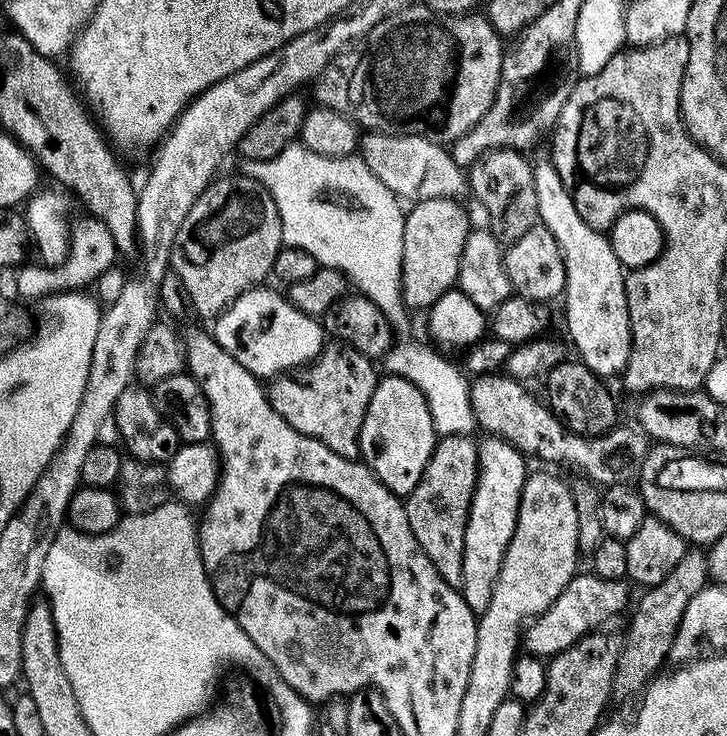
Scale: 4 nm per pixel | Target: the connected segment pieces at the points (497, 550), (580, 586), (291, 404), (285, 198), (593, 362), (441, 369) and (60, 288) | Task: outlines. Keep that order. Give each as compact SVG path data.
M488 436L478 444L480 450L480 476L476 479L476 489L472 495L472 505L466 522L466 538L462 550L462 582L459 592L464 595L466 606L477 614L490 606L506 550L514 538L518 522L518 510L524 483L530 475L529 461L523 452L510 446L497 436Z
M591 572L577 573L550 607L542 615L529 621L523 629L523 649L529 655L551 658L562 649L568 649L586 633L603 629L607 620L614 619L624 607L629 607L627 587L629 585L624 580L598 578Z
M325 343L315 360L275 377L267 385L268 401L294 430L322 442L342 458L359 461L362 422L378 379L378 368L376 372L372 364L373 357L354 350L354 346Z
M293 142L288 145L286 150L282 150L282 154L278 154L278 158L252 164L250 175L254 177L255 180L259 180L260 183L268 189L268 193L274 198L274 202L278 206L280 221L282 222L282 238L287 247L310 250L310 254L314 254L317 265L326 268L337 268L337 270L343 272L345 277L350 281L351 287L355 289L359 295L370 298L370 302L374 302L374 306L378 306L378 310L382 310L382 314L387 318L393 329L400 330L400 328L407 326L410 310L404 305L404 295L400 293L402 234L404 233L404 217L406 212L398 197L386 186L382 186L382 182L378 182L378 178L374 178L374 170L370 170L370 166L366 166L364 159L356 154L344 156L341 160L326 158L322 154L314 154L310 149L305 148L304 145L299 142Z
M551 159L536 160L533 163L534 186L538 190L538 214L539 223L545 224L558 242L564 255L566 266L566 282L562 293L564 300L564 320L568 323L568 336L576 347L575 355L580 363L585 364L595 376L609 378L619 377L628 365L630 350L632 349L632 331L630 330L630 314L626 306L626 286L624 278L626 270L614 258L612 243L608 241L607 235L596 228L591 228L585 216L578 214L574 206L574 198L571 191L562 182L558 170L552 164Z
M397 339L392 349L382 357L383 371L389 376L406 378L406 382L414 382L414 386L422 390L426 404L430 406L430 418L434 418L434 426L440 436L469 435L476 428L474 410L470 406L469 377L462 368L460 373L458 365L443 360L435 347L425 344L420 340Z
M87 218L71 225L70 245L68 256L59 266L39 266L40 268L28 268L24 266L20 272L20 292L24 296L40 296L47 298L58 292L74 292L87 289L95 285L96 280L102 274L102 270L110 270L110 266L117 263L118 253L116 240L110 238L110 230L101 220Z

